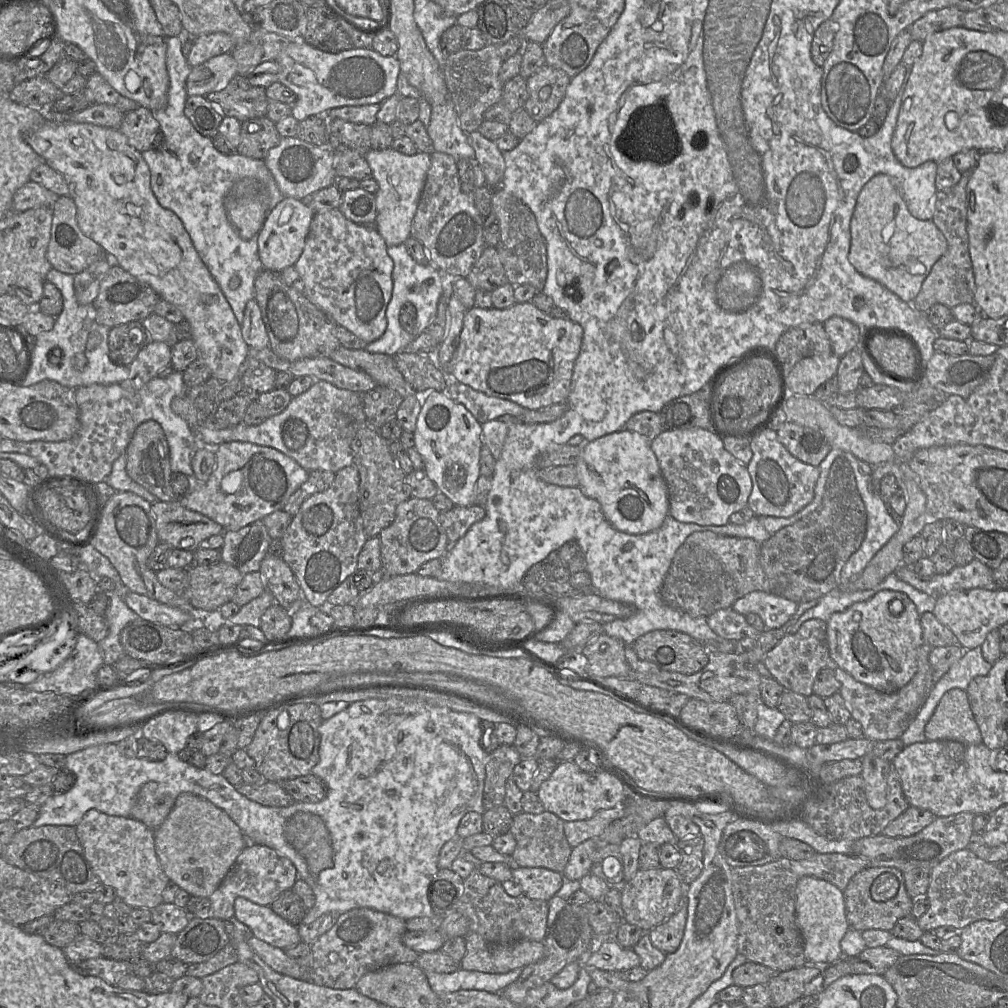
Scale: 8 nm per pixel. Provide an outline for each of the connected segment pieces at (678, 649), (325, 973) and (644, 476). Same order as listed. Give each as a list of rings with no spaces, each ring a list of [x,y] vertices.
[[[672,629],[650,631],[638,637],[632,647],[642,660],[655,664],[660,670],[694,674],[704,668],[708,661],[708,652],[703,644],[685,632]]]
[[[356,908],[337,916],[333,927],[312,943],[310,981],[333,989],[352,989],[365,974],[401,963],[415,964],[419,953],[403,944],[406,922],[369,908]]]
[[[623,428],[586,442],[582,446],[582,455],[575,464],[582,492],[597,500],[606,519],[619,531],[629,534],[645,534],[661,527],[669,514],[668,488],[661,473],[659,463],[650,446],[651,441],[637,432]]]

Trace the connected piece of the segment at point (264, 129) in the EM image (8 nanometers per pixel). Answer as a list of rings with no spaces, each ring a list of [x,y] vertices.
[[[266,116],[242,122],[240,135],[241,141],[236,152],[254,159],[264,159],[282,138],[276,124]]]

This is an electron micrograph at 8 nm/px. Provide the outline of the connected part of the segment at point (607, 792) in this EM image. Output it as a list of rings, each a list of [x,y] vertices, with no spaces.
[[[563,761],[557,763],[550,777],[541,784],[537,796],[545,811],[569,822],[590,819],[600,810],[615,807],[629,794],[615,777],[600,770],[593,773],[583,772],[574,761]]]

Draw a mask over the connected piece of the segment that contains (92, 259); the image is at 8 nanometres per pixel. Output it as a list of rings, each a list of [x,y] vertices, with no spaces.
[[[59,196],[53,205],[51,236],[46,257],[56,270],[76,275],[98,261],[105,250],[94,240],[86,236],[78,226],[77,207],[71,196]]]

